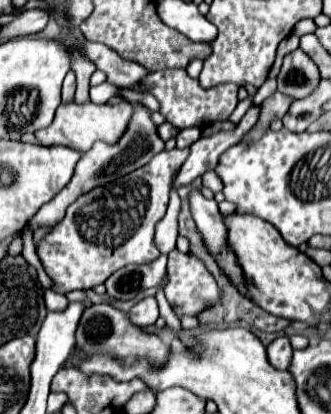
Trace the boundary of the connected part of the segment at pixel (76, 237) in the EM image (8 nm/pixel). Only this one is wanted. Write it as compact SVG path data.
M189 149L161 151L127 177L79 197L79 201L67 209L63 221L55 225L37 247L47 275L55 281L53 289L59 293L93 289L105 283L121 265L147 263L159 257L153 243L153 229L167 211L173 177L187 157Z

